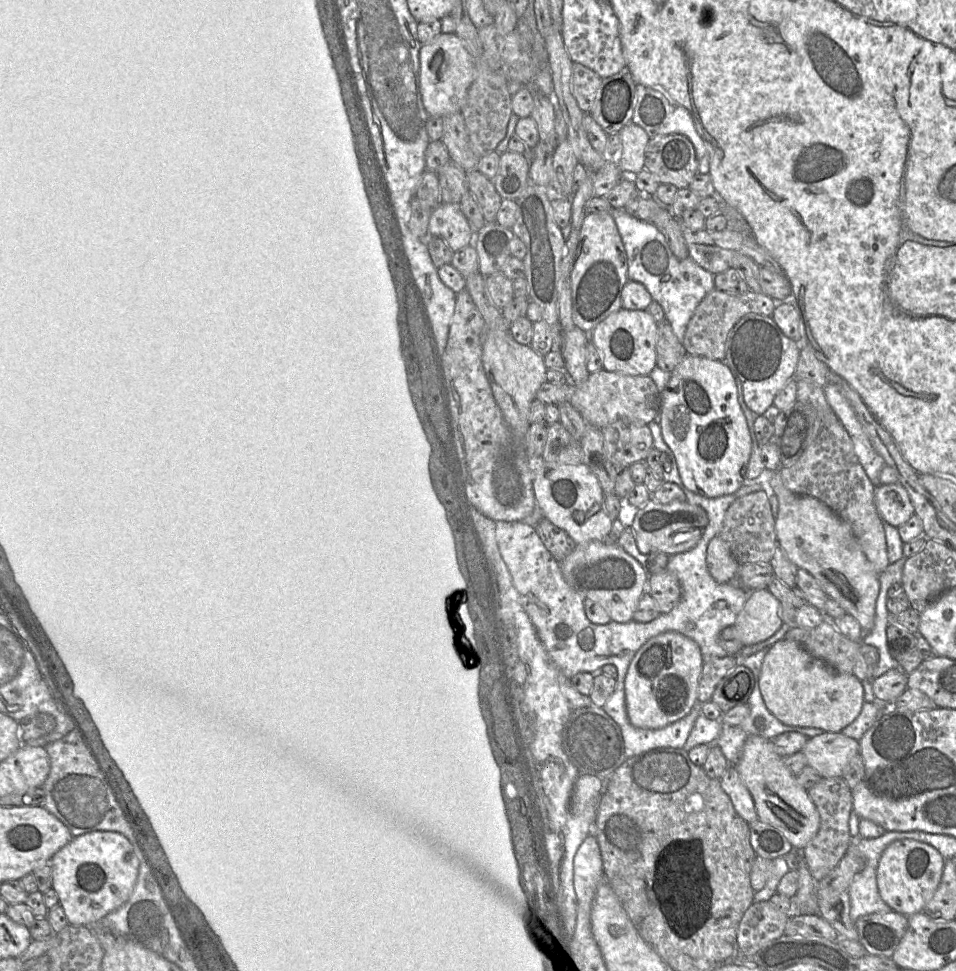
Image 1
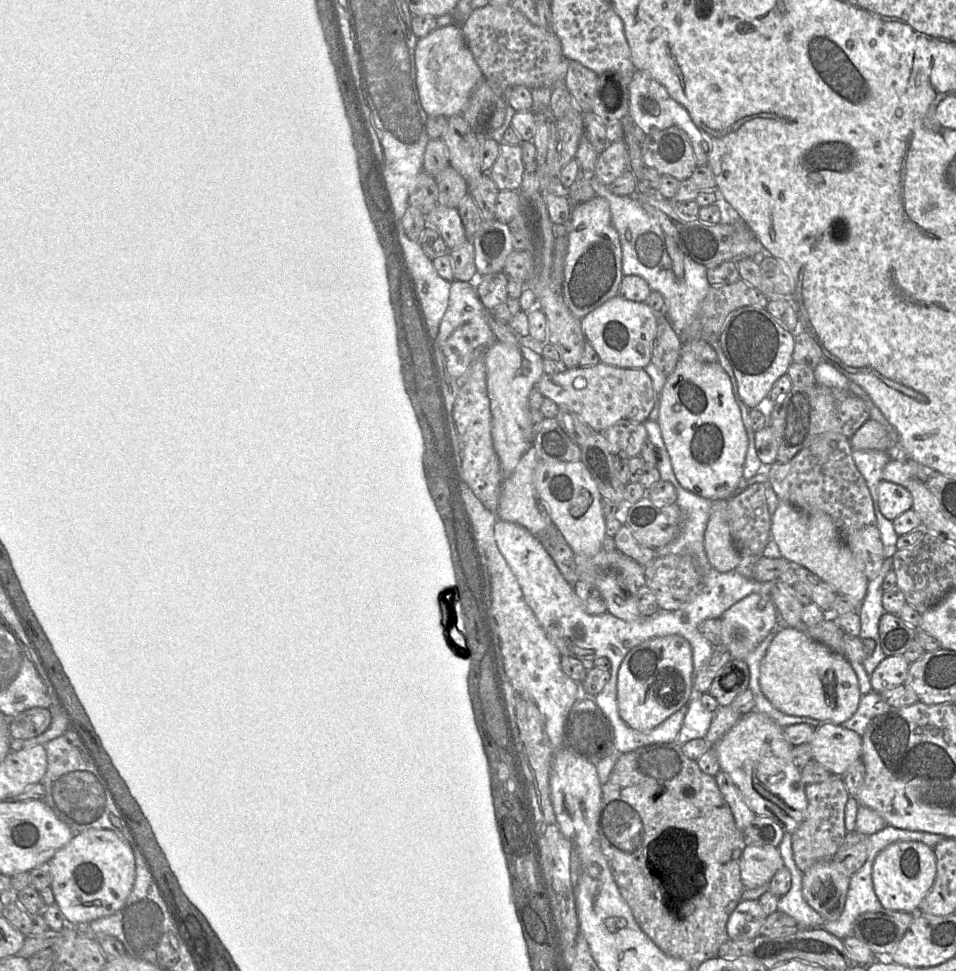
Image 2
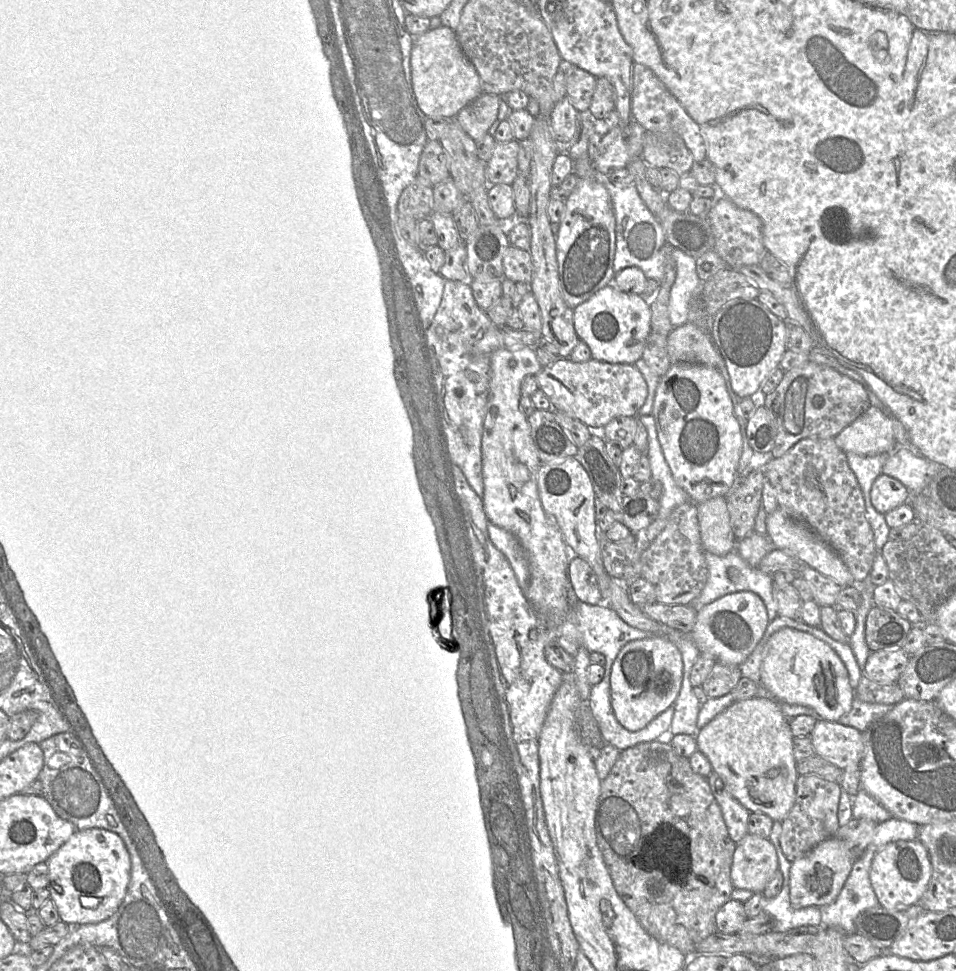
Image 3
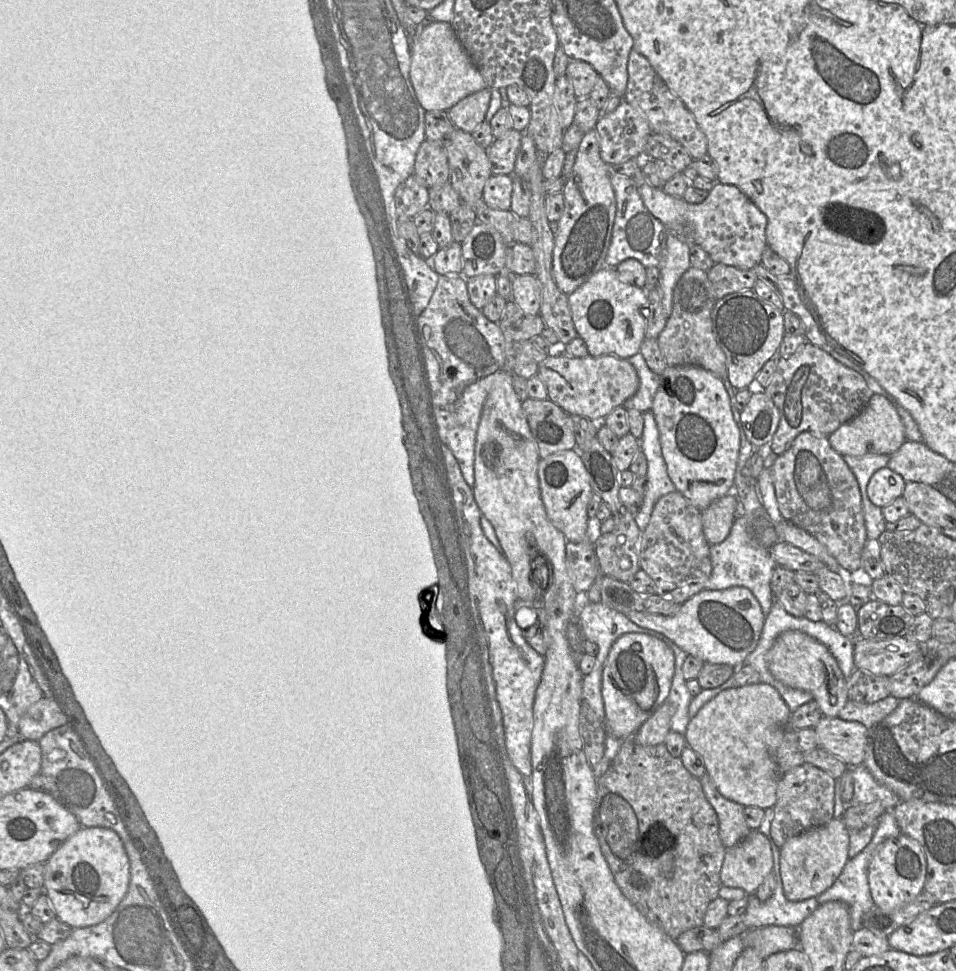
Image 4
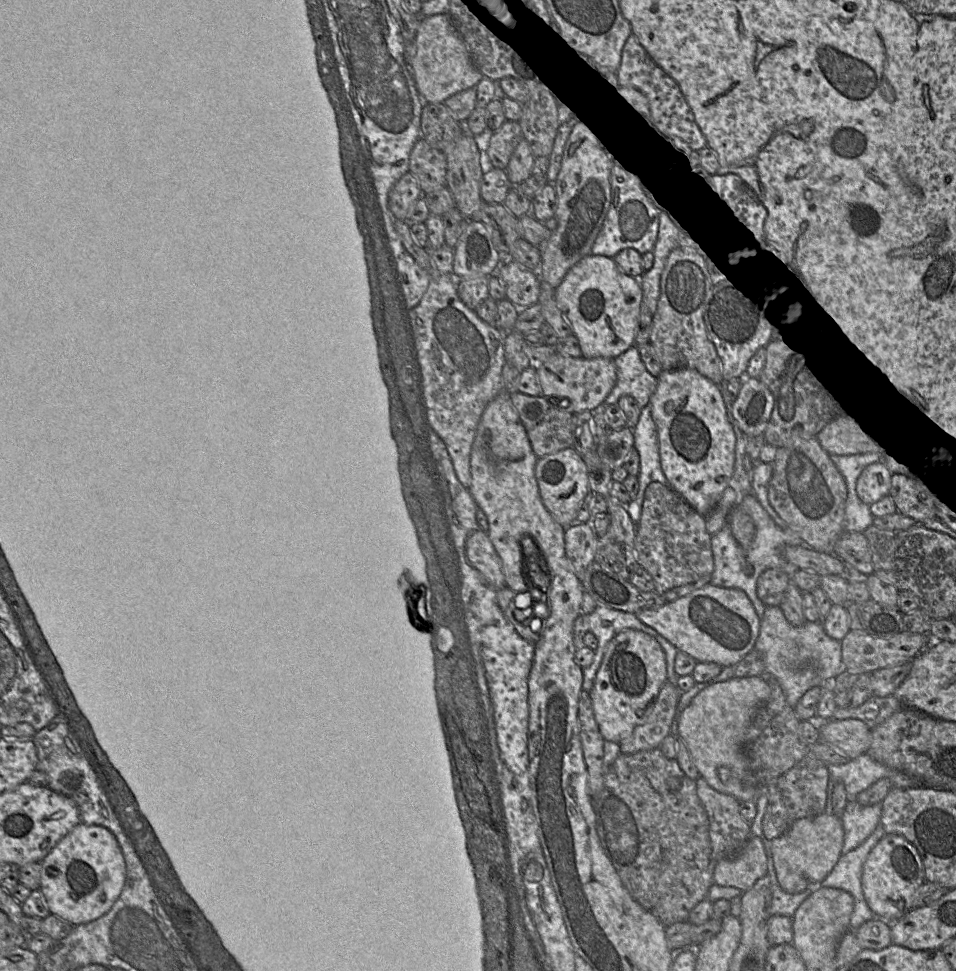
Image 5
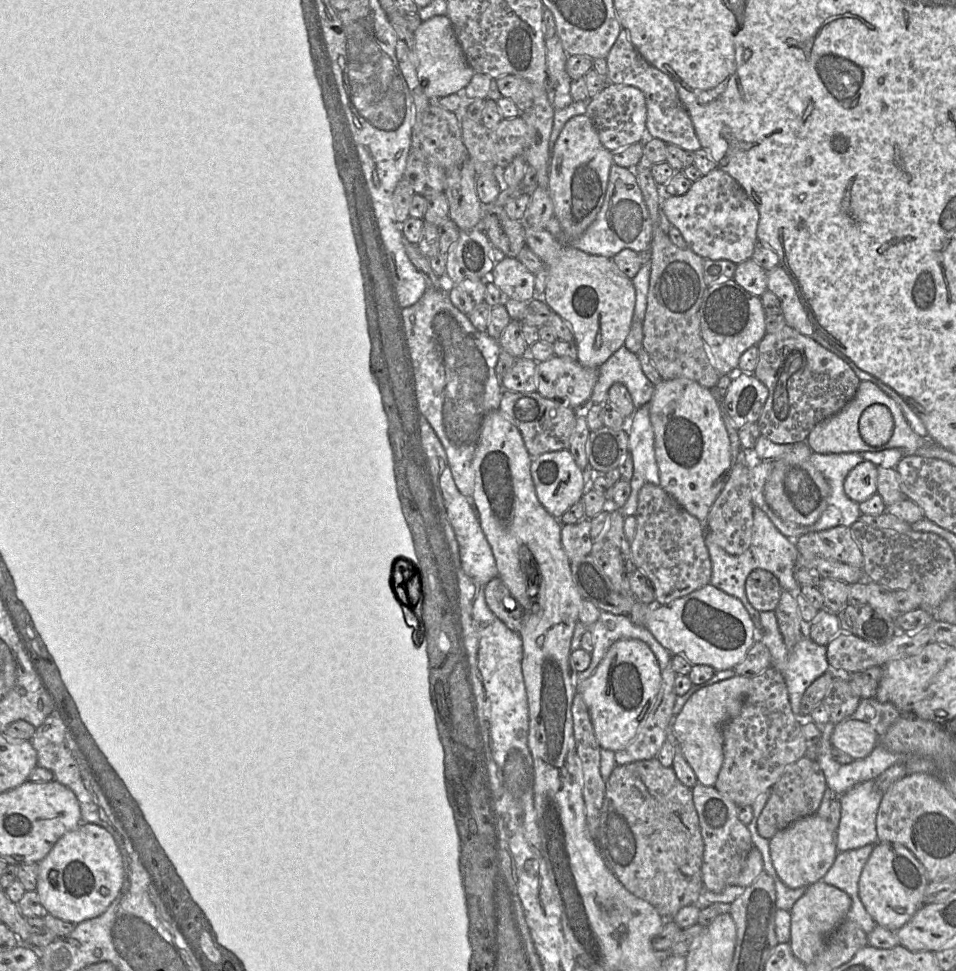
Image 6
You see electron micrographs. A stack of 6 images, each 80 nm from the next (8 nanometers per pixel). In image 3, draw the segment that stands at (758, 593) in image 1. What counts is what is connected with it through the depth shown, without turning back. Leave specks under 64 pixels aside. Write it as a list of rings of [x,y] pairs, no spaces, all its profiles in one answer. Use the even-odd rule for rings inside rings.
[[[754,592],[727,594],[697,610],[696,622],[687,633],[701,654],[708,654],[717,663],[740,666],[752,654],[763,637],[770,620],[766,606]]]

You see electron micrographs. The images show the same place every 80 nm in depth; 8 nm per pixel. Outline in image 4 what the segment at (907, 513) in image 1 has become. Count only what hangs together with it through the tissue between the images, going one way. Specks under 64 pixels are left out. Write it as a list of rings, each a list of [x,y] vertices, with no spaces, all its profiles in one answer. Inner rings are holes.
[[[886,466],[872,475],[867,486],[867,494],[874,505],[882,508],[902,497],[905,483],[901,475]]]

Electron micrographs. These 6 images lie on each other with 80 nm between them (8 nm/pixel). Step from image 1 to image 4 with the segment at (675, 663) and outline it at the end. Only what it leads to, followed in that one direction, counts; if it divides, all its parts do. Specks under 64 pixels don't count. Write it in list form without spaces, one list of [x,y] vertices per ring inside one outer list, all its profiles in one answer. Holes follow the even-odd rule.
[[[626,633],[611,646],[602,674],[602,697],[605,727],[619,739],[631,737],[665,701],[675,673],[675,655],[670,647],[655,636]]]

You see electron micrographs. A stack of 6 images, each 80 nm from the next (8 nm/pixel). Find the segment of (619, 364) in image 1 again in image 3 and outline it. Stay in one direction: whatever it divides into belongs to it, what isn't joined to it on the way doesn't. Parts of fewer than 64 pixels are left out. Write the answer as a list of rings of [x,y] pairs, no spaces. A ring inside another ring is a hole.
[[[613,284],[596,292],[573,309],[574,328],[580,340],[590,348],[592,358],[620,364],[634,364],[642,358],[646,340],[651,334],[651,308],[637,294],[626,293]]]

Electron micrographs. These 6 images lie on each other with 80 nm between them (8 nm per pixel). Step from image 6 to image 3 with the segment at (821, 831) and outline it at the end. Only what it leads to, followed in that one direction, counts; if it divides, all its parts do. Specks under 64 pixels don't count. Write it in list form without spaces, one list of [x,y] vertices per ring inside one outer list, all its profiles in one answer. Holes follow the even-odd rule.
[[[837,836],[821,842],[810,852],[791,862],[789,897],[792,906],[822,907],[833,903],[850,874],[853,862],[845,845]]]

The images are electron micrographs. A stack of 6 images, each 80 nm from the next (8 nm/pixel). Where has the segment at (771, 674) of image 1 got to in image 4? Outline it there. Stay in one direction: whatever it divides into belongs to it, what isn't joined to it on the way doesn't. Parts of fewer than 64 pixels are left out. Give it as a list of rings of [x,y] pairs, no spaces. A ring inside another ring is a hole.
[[[789,630],[782,633],[768,653],[770,673],[783,684],[811,693],[823,717],[838,717],[839,712],[849,701],[847,680],[836,658],[829,649],[800,631]]]

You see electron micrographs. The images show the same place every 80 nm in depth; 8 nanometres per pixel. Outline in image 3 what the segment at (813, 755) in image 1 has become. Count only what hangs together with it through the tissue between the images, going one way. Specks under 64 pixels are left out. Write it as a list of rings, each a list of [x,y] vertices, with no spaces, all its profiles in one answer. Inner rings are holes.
[[[818,720],[810,737],[815,754],[841,770],[860,766],[863,741],[856,728],[839,721]]]

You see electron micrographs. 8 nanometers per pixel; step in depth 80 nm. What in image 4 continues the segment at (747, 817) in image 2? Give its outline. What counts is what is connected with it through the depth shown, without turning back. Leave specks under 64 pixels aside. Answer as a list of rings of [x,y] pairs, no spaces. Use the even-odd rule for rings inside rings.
[[[707,773],[699,779],[707,800],[717,813],[722,843],[726,849],[732,848],[751,832],[745,821],[744,806],[723,796]]]

